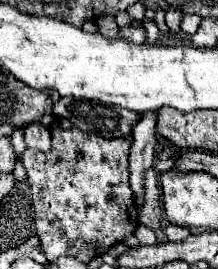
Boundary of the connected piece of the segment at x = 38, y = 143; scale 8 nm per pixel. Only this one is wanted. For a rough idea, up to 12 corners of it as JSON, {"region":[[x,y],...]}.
{"region":[[38,122],[24,128],[28,148],[50,150],[50,130]]}

